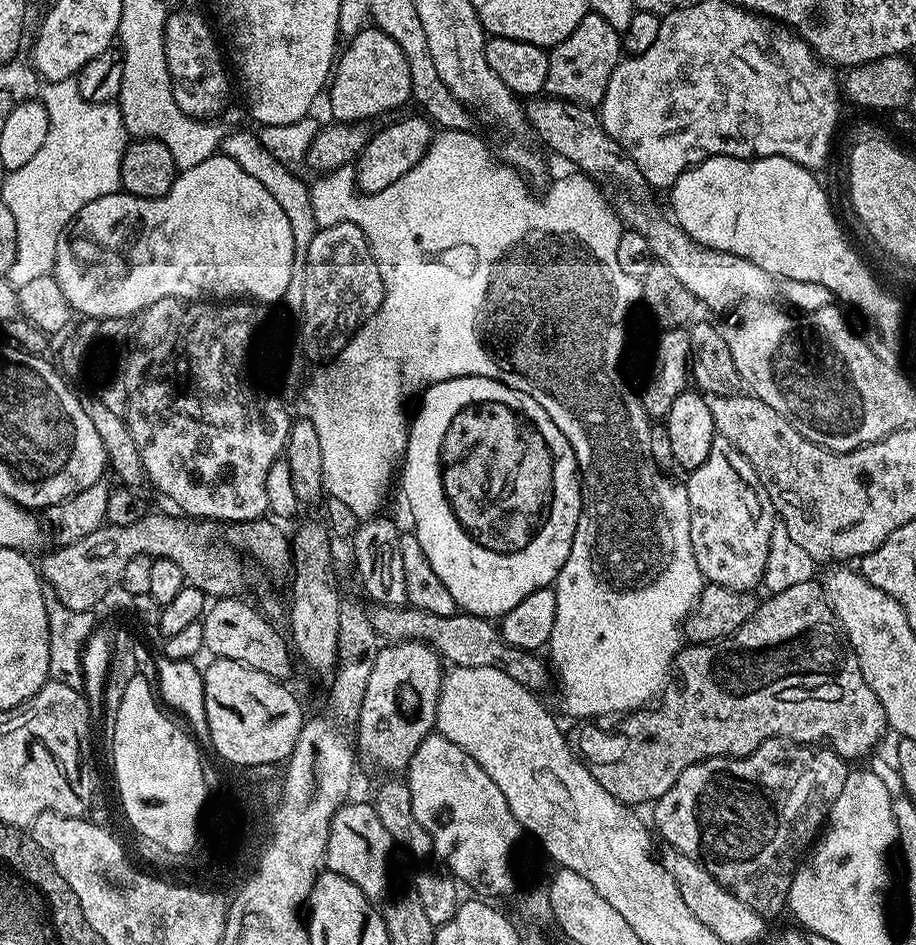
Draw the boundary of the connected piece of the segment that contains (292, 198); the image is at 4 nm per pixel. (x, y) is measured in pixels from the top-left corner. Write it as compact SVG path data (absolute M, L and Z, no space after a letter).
M234 132L225 135L221 145L221 153L238 162L242 170L249 174L256 182L261 182L269 191L274 202L282 207L282 212L290 221L291 233L296 239L295 242L295 265L303 265L305 254L308 252L308 242L312 241L314 234L319 231L313 200L311 200L310 186L305 184L294 174L291 167L275 158L272 151L268 150L265 144L260 140L257 133Z

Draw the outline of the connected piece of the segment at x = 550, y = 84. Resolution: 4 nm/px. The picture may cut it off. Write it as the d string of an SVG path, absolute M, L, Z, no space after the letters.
M589 11L574 26L574 34L558 42L548 52L548 77L544 92L569 104L599 106L606 94L610 74L614 74L616 65L622 59L622 36L596 12Z

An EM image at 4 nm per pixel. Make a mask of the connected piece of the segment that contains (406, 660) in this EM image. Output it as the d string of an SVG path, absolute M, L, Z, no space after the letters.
M404 640L395 641L383 645L378 654L375 656L375 662L373 667L373 673L370 674L369 681L366 682L366 698L362 698L362 714L358 721L358 731L356 733L356 743L358 745L358 752L361 757L370 758L376 765L386 769L392 770L396 774L396 771L405 771L411 758L414 756L415 750L418 750L418 746L422 744L428 735L433 733L435 729L436 716L437 716L437 704L438 698L440 697L441 682L443 680L443 667L442 658L437 655L435 651L428 644L424 644L419 640Z

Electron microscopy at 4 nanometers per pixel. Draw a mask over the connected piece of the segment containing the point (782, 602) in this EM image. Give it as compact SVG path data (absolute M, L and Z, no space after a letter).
M813 578L806 582L798 582L798 586L790 586L790 590L773 592L767 597L769 600L759 605L751 618L741 626L733 636L726 637L725 640L718 640L710 644L697 644L695 646L681 647L680 653L676 655L674 661L674 680L676 676L676 700L680 703L677 712L648 712L652 710L637 710L625 715L620 724L620 732L603 732L600 728L595 728L595 723L584 722L574 736L574 748L577 753L592 769L594 778L615 800L629 806L636 804L651 805L657 801L686 770L686 766L696 764L700 760L710 760L713 756L734 756L743 758L749 756L759 744L765 740L791 740L794 744L807 744L809 746L827 745L833 748L839 756L843 756L845 761L853 762L859 756L864 756L880 739L884 736L884 731L889 731L886 718L886 711L882 702L874 694L874 690L867 685L866 678L863 677L859 668L859 658L856 657L855 650L848 643L845 634L837 627L837 618L824 596L824 585L819 579Z

